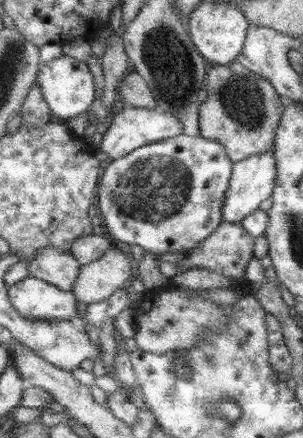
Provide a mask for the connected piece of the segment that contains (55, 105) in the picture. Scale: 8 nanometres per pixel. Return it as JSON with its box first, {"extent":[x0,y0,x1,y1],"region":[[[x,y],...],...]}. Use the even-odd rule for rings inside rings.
{"extent":[37,55,98,121],"region":[[[61,55],[46,63],[42,62],[37,79],[42,84],[42,92],[51,111],[64,121],[86,113],[98,97],[96,77],[92,75],[88,63],[78,61],[74,57]]]}

